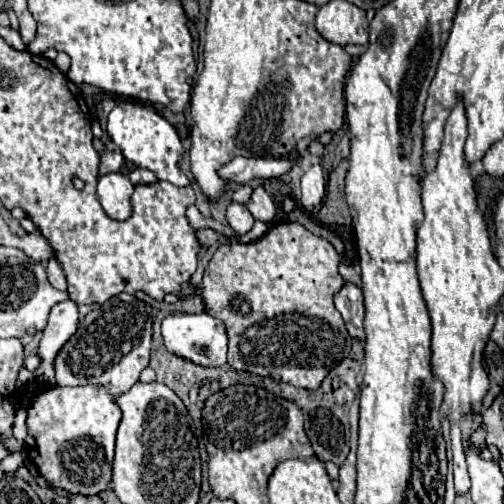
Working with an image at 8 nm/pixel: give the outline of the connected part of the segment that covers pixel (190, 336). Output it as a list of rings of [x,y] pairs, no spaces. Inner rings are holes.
[[[183,313],[183,315],[169,315],[163,321],[163,339],[171,353],[189,359],[193,363],[205,367],[221,367],[227,363],[227,331],[225,323],[211,317],[209,313]]]

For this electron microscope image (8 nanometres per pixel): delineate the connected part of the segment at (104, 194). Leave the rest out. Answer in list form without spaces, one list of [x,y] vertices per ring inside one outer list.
[[[107,173],[99,177],[97,197],[105,213],[117,221],[123,221],[131,215],[131,193],[133,183],[123,173]]]

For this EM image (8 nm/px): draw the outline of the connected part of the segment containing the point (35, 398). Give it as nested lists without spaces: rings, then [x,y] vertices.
[[[97,385],[83,387],[51,387],[43,391],[31,391],[27,395],[29,403],[25,403],[27,411],[27,453],[29,459],[37,465],[39,475],[45,477],[49,487],[63,489],[71,495],[99,495],[109,489],[111,483],[111,465],[113,465],[113,449],[115,449],[115,433],[121,421],[121,409],[115,399]]]

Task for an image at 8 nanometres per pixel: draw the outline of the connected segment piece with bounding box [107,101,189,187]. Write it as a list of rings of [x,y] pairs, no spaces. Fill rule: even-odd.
[[[119,103],[111,113],[107,121],[107,133],[111,141],[121,149],[125,159],[133,163],[135,167],[149,169],[157,175],[161,181],[169,181],[177,187],[189,185],[189,179],[179,171],[179,159],[183,155],[183,145],[179,141],[179,135],[175,127],[165,121],[161,115],[157,115],[153,109],[141,105],[141,103]]]

